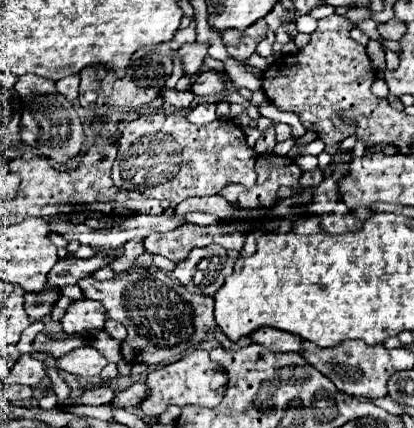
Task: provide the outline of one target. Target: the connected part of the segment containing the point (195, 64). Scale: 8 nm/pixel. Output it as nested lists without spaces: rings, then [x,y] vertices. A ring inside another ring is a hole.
[[[193,42],[193,44],[185,44],[181,50],[179,50],[179,58],[181,58],[181,64],[183,64],[183,74],[187,76],[195,76],[203,64],[203,58],[207,54],[207,44],[201,44],[201,42]]]

